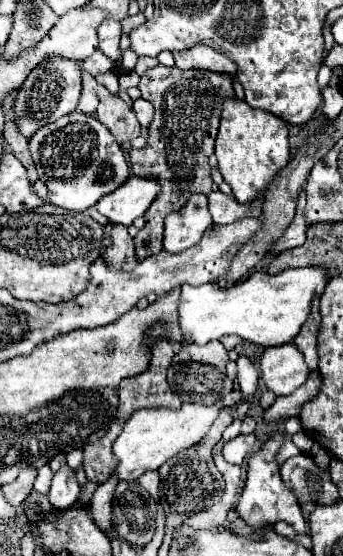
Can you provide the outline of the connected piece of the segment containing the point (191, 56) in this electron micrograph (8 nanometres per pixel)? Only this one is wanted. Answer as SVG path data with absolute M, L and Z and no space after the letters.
M203 43L183 51L173 51L173 57L179 69L211 69L211 71L219 71L219 73L223 71L235 75L235 63Z

